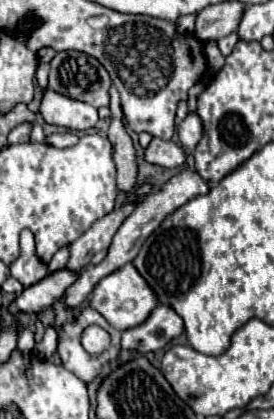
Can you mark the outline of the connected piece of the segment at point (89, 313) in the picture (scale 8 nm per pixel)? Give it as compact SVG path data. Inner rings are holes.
M85 307L79 317L75 317L71 323L65 323L61 325L61 331L59 331L59 345L57 345L57 353L61 357L61 363L67 371L75 373L81 381L85 383L91 383L99 373L101 369L119 357L119 339L121 339L121 333L117 329L113 329L105 319L103 315L99 315L95 309L91 307ZM87 325L101 325L109 335L111 335L111 349L107 349L101 357L89 357L89 353L85 353L85 349L81 347L81 341L79 341L79 335L81 331L87 327Z

